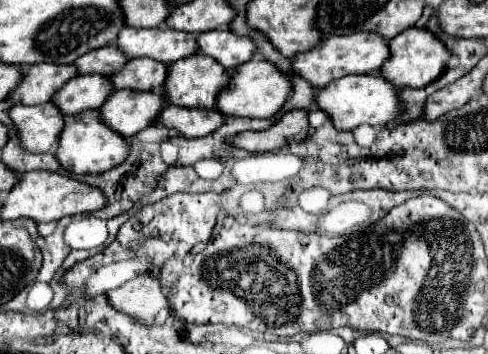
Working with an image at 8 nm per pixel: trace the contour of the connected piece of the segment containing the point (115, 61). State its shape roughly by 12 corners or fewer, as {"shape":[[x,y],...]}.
{"shape":[[115,46],[79,56],[79,74],[109,76],[127,58]]}

